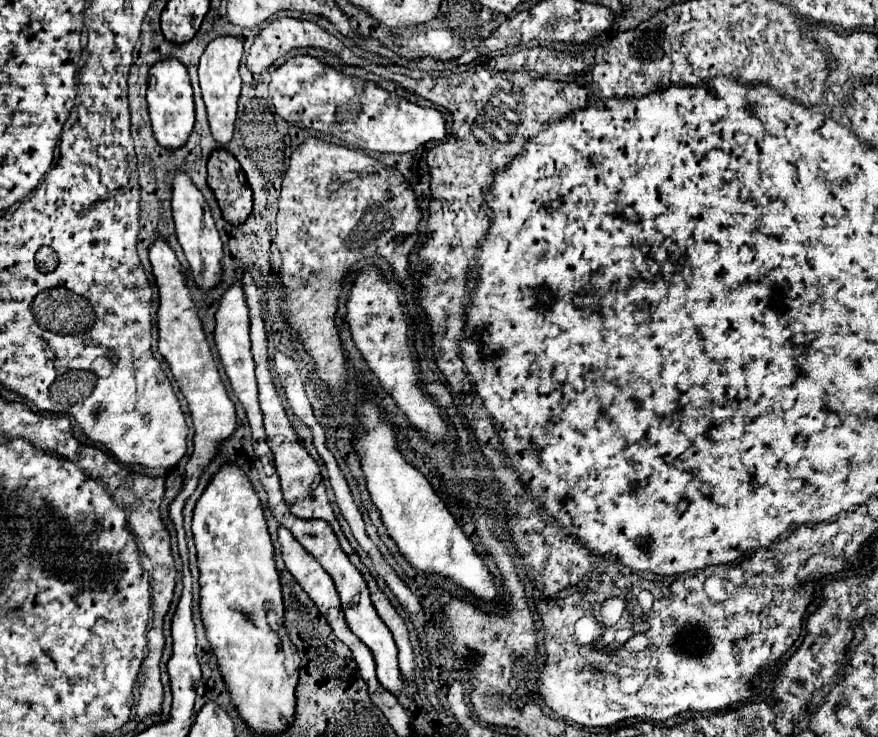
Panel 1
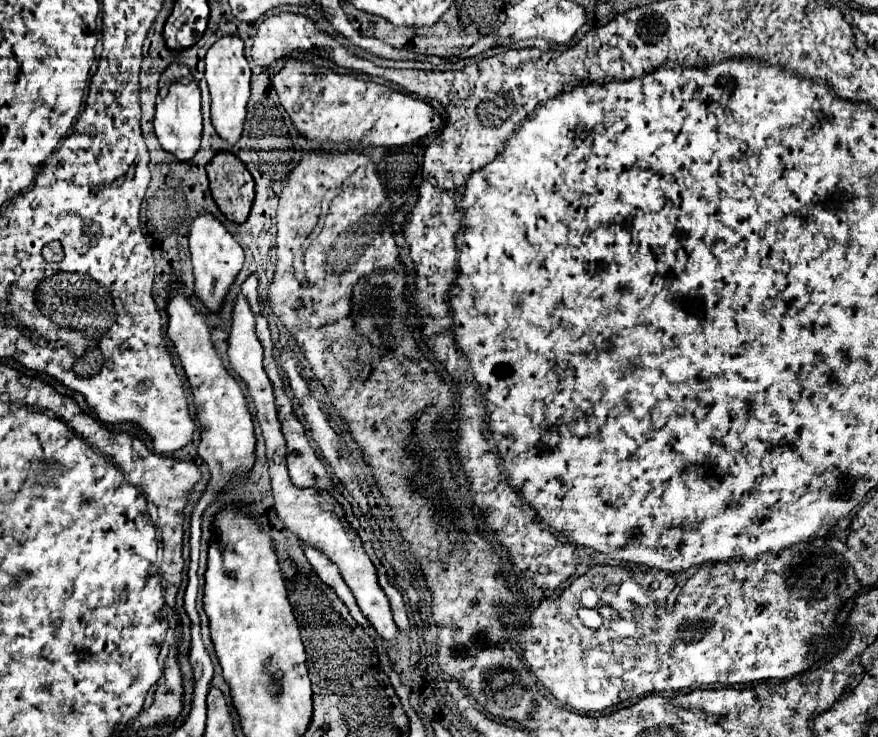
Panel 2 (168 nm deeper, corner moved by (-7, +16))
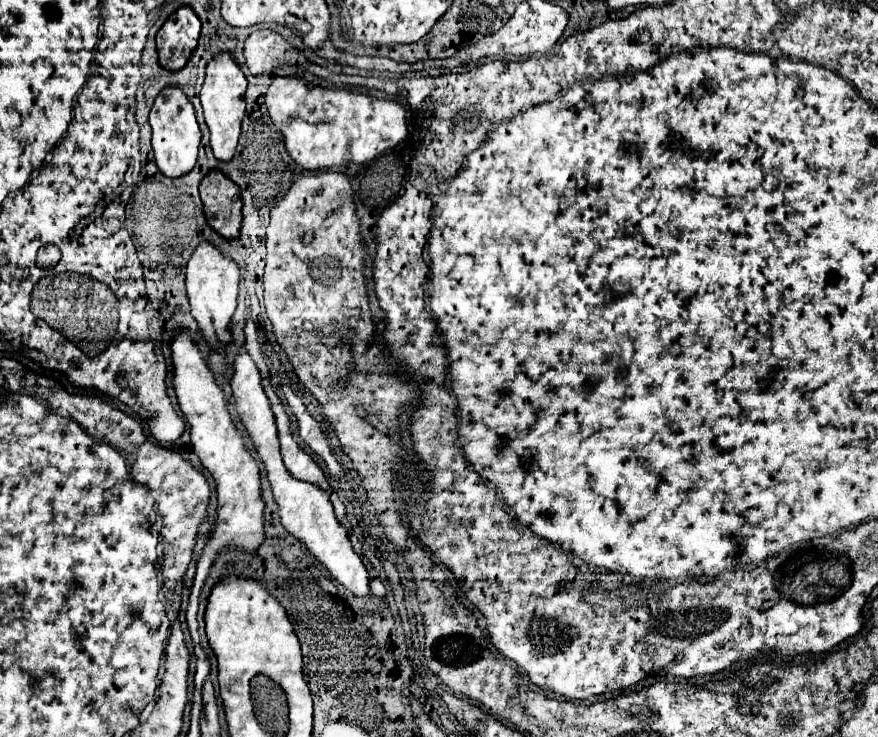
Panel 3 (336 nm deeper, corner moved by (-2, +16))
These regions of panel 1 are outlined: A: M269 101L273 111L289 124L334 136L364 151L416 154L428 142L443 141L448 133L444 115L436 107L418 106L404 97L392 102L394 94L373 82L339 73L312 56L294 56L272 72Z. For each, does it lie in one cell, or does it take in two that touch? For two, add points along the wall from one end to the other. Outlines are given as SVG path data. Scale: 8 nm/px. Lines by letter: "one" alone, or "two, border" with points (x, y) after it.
A: one

